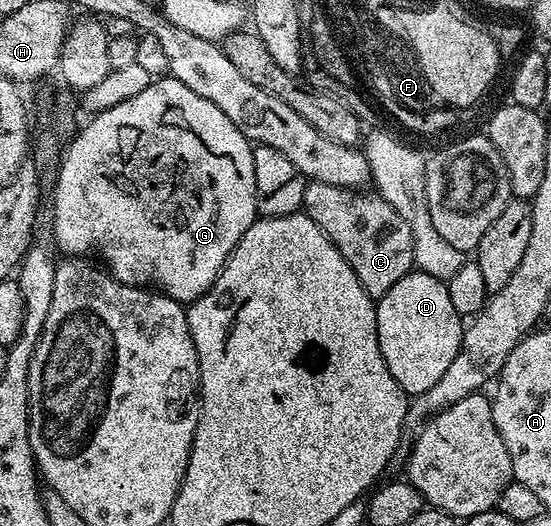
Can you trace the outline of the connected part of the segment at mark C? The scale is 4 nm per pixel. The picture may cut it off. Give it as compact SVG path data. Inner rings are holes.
M325 182L308 183L303 195L302 211L337 246L349 262L361 286L373 298L384 296L401 278L415 268L413 234L409 222L377 194L366 196L366 191L342 188Z

